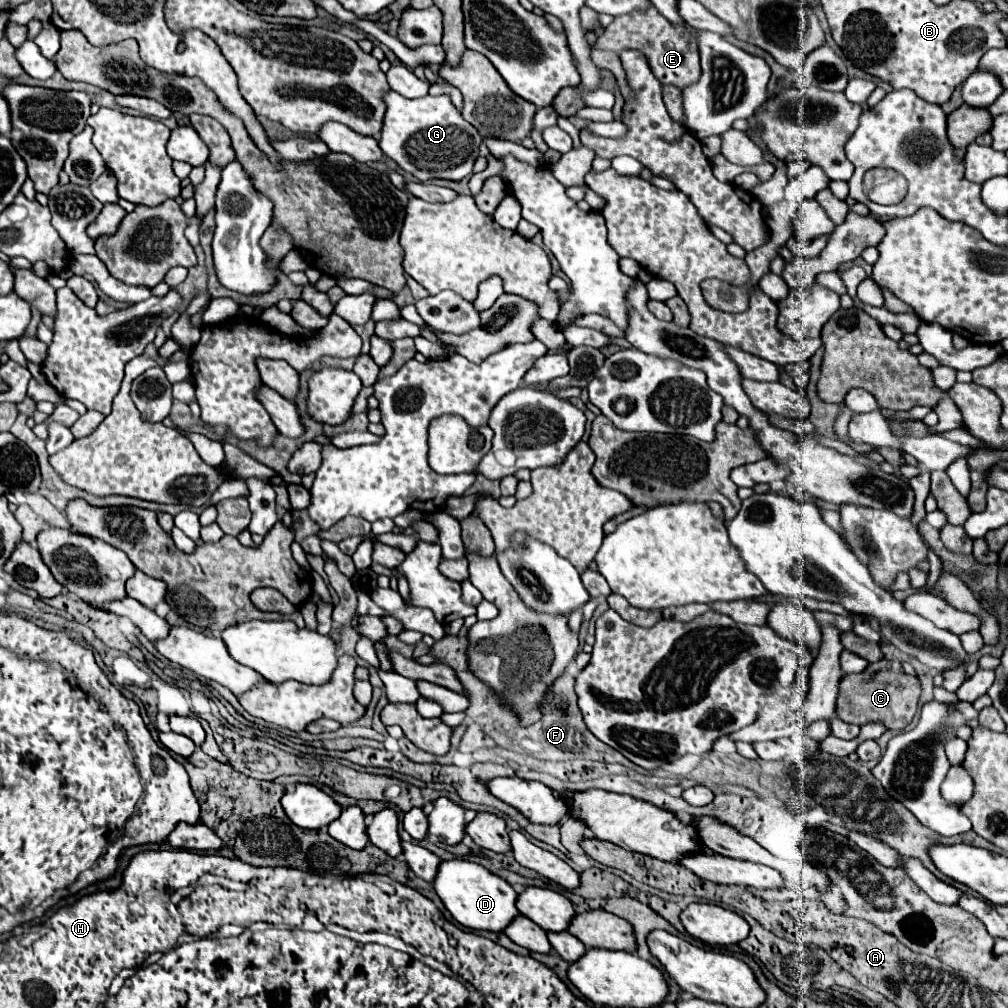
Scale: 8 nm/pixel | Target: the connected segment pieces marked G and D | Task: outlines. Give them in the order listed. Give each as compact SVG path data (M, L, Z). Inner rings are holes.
M390 90L382 100L386 104L386 116L378 146L404 172L412 174L420 182L430 182L432 178L460 182L462 178L472 174L482 136L472 124L462 118L448 96L428 94L418 100L408 100Z
M450 860L442 862L438 876L434 880L434 888L444 902L444 906L450 910L450 914L466 928L470 930L488 930L488 932L502 932L506 926L520 916L516 908L518 892L500 876L488 872L484 866L468 860Z

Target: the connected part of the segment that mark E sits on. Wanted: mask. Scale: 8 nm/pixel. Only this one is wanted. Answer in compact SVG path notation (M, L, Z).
M648 6L646 10L634 10L632 14L622 14L616 16L614 22L604 30L604 34L598 38L596 48L602 50L638 50L640 54L646 56L648 66L652 74L662 82L662 84L674 84L678 88L690 86L696 82L700 76L698 72L698 40L692 36L684 26L676 26L668 22L654 6Z

